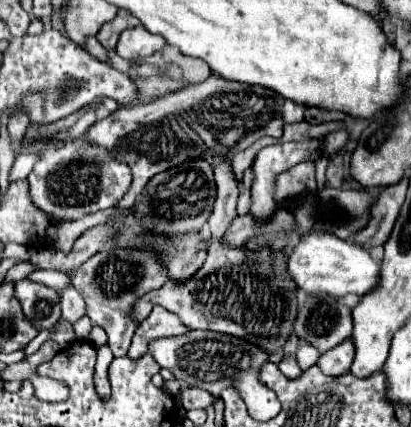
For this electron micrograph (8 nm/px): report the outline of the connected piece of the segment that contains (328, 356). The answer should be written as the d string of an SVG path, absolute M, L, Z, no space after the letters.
M351 339L339 343L337 347L321 353L317 367L325 375L343 375L347 373L347 365L351 365L351 357L355 355L355 349L351 349Z

